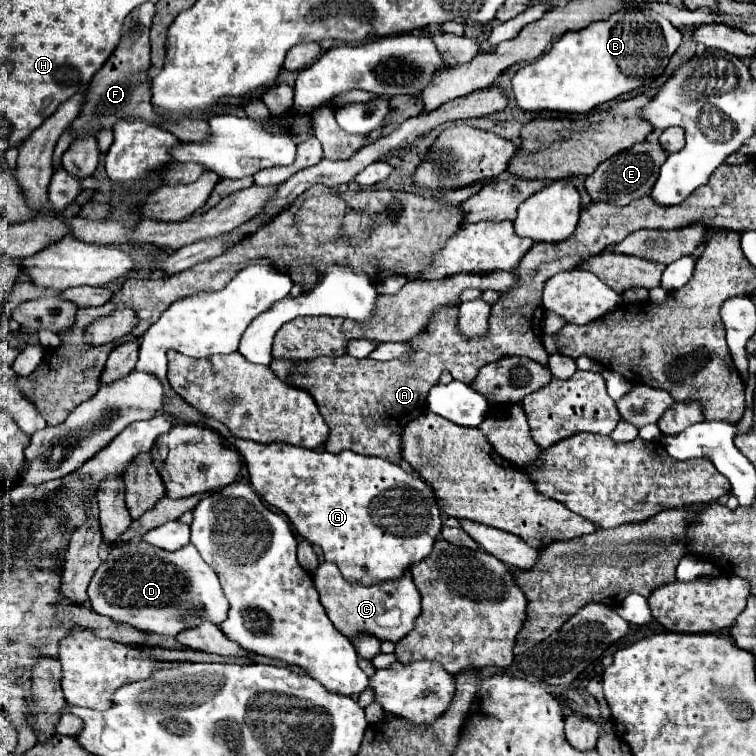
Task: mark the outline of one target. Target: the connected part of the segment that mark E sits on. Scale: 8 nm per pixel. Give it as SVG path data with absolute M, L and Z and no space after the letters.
M656 139L636 143L630 149L606 159L596 167L592 175L586 177L586 191L592 195L594 201L604 201L604 203L614 203L614 205L628 205L630 201L648 195L652 191L652 185L656 183L658 169L666 161L668 153L660 147Z

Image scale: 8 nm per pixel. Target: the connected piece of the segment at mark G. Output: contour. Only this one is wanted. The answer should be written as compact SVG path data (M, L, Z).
M224 427L220 433L244 457L254 491L268 505L282 511L298 535L302 535L312 545L320 545L326 561L336 563L346 581L360 585L394 581L400 579L414 563L420 563L426 555L430 555L432 545L440 535L442 519L434 491L424 479L406 473L396 463L382 457L358 455L354 451L312 451L288 443L262 445L234 437Z

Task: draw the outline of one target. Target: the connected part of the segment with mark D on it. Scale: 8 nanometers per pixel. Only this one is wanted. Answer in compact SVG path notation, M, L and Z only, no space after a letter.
M168 521L158 529L148 531L138 543L112 547L108 559L94 573L88 589L92 609L114 621L162 635L176 635L182 629L206 621L220 625L228 617L230 603L222 591L218 575L200 557L198 549L188 543L190 527L178 521Z

